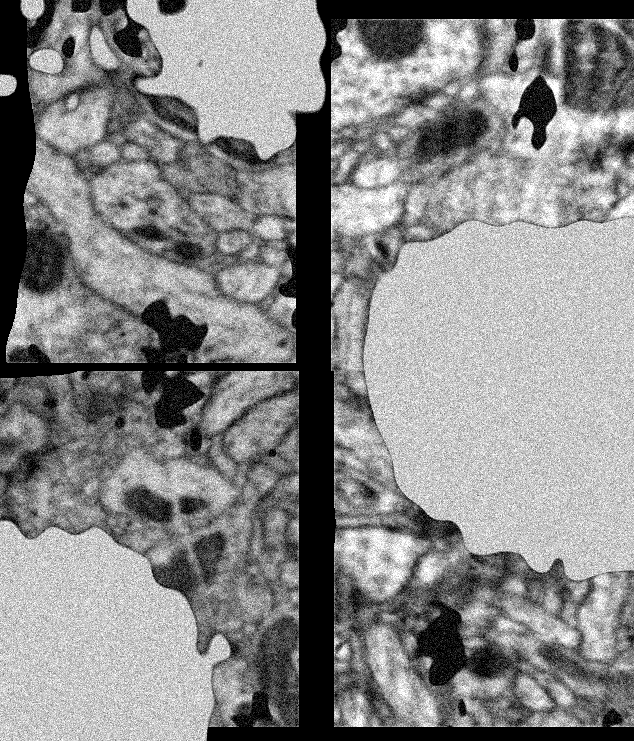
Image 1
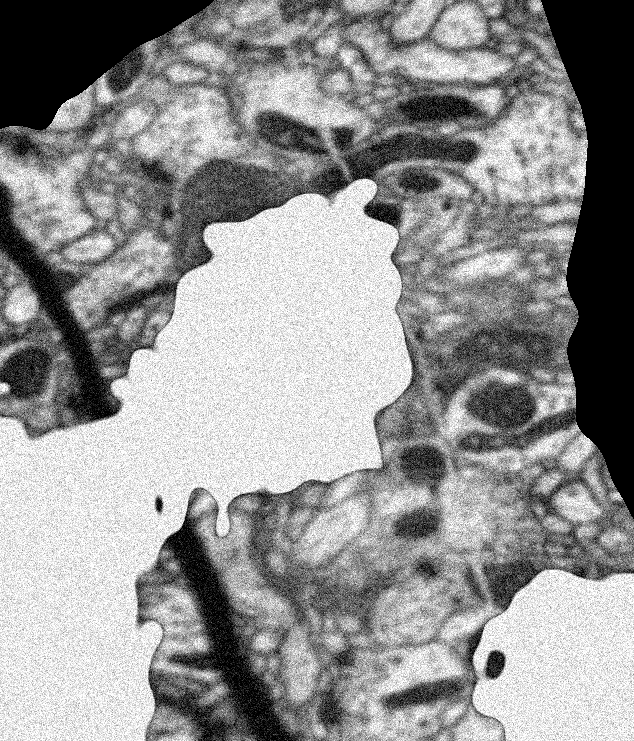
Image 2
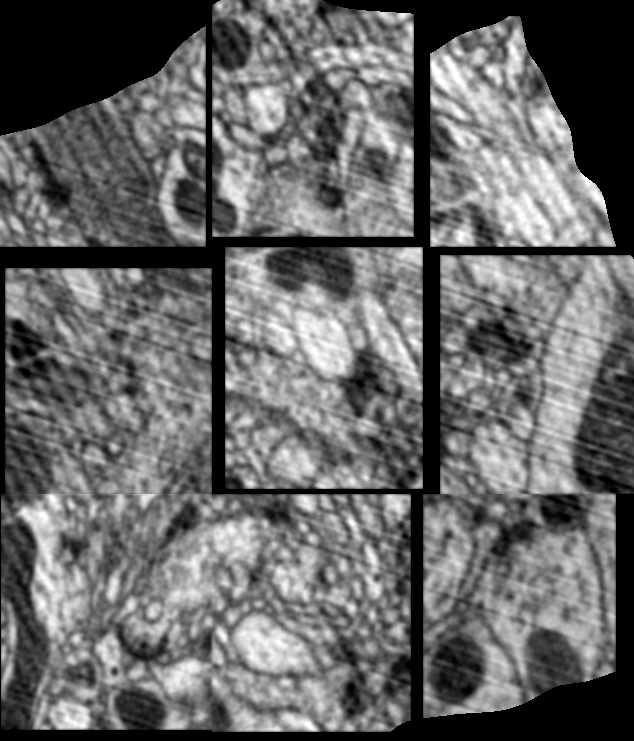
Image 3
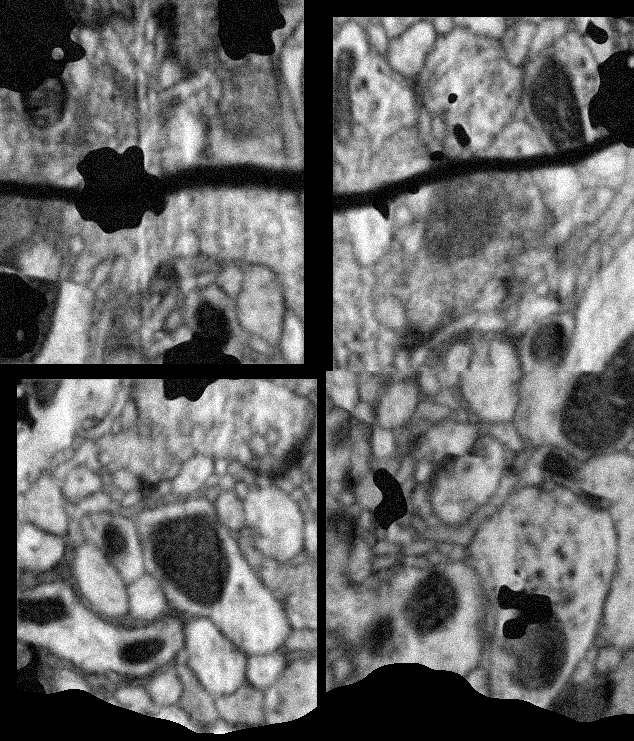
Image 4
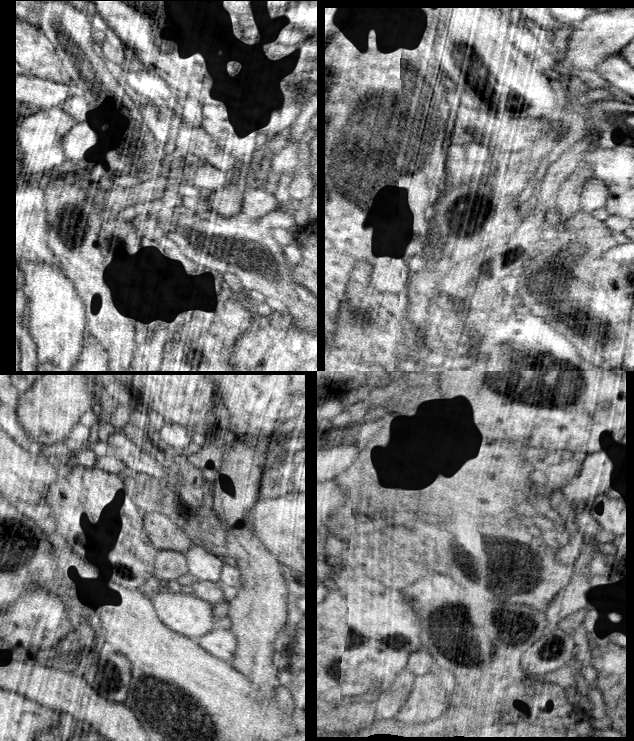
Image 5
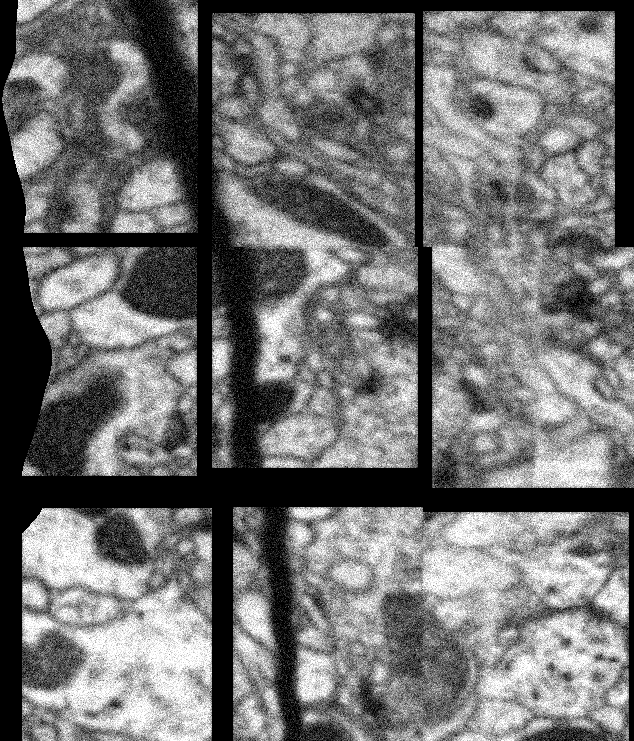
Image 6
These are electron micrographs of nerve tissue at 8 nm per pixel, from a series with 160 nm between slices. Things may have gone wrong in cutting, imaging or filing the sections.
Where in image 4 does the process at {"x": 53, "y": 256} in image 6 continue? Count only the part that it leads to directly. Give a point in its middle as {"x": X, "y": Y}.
{"x": 196, "y": 702}

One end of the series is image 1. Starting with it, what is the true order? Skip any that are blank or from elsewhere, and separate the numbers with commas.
1, 5, 2, 3, 4, 6

